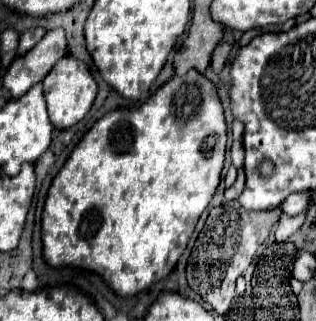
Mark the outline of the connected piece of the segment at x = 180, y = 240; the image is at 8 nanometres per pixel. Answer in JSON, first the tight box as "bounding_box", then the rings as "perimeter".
{"bounding_box":[42,70,228,296],"perimeter":[[[190,70],[186,76],[172,76],[162,88],[158,88],[136,110],[134,108],[118,108],[118,110],[112,110],[112,112],[104,114],[84,134],[84,138],[76,144],[70,158],[66,160],[62,170],[56,174],[56,178],[54,178],[50,190],[48,190],[48,198],[46,198],[46,206],[44,206],[44,214],[42,214],[42,242],[44,242],[46,262],[50,266],[78,266],[78,268],[94,270],[120,296],[134,296],[134,294],[150,288],[154,282],[164,280],[174,270],[178,258],[186,250],[188,238],[194,232],[194,228],[198,224],[198,218],[202,216],[202,212],[210,204],[210,200],[212,200],[212,196],[214,196],[214,192],[216,192],[216,188],[220,184],[220,172],[222,172],[222,166],[224,166],[226,140],[228,140],[226,132],[228,132],[228,124],[226,124],[226,118],[224,118],[224,108],[222,108],[218,88],[216,88],[216,84],[212,80],[208,80],[198,70]]]}

